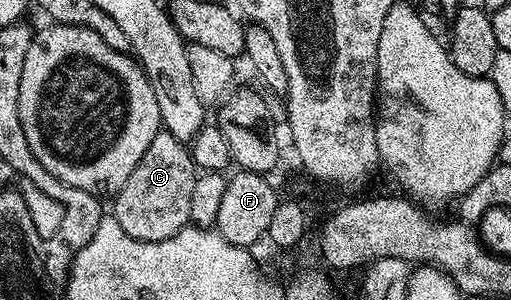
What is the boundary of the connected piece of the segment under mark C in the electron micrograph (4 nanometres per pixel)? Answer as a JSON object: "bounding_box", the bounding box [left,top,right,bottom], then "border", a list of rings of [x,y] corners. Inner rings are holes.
{"bounding_box":[112,130,198,242],"border":[[[161,130],[113,197],[112,216],[133,239],[145,242],[170,239],[191,223],[193,185],[198,175],[189,147]]]}

